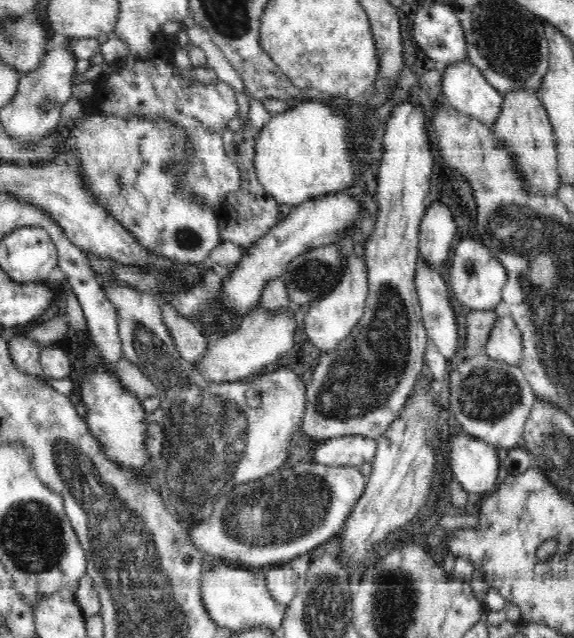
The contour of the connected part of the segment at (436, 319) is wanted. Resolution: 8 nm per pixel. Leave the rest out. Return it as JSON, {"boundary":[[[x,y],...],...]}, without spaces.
{"boundary":[[[419,256],[416,262],[415,273],[416,293],[418,294],[418,301],[422,308],[422,319],[424,327],[426,328],[428,337],[433,340],[439,352],[449,360],[454,356],[459,344],[459,334],[457,333],[457,320],[453,307],[449,302],[449,294],[447,293],[447,284],[439,271],[430,262]]]}

